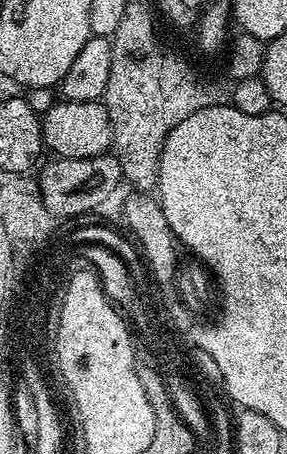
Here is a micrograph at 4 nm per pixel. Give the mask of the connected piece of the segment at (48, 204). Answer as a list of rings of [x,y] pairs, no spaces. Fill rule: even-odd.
[[[113,153],[94,155],[93,157],[73,157],[50,160],[42,164],[43,172],[37,175],[40,197],[45,209],[54,217],[67,219],[70,215],[83,215],[86,211],[95,211],[124,182],[123,170],[119,158]]]

